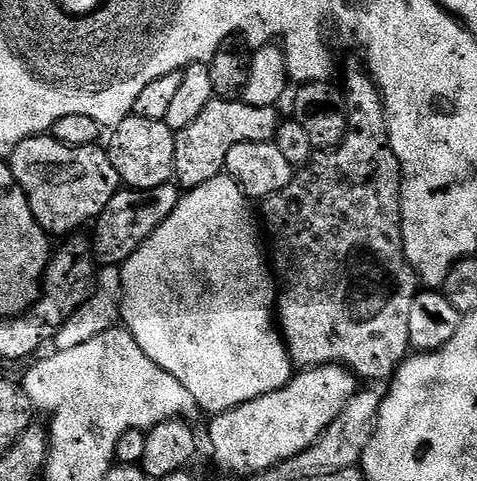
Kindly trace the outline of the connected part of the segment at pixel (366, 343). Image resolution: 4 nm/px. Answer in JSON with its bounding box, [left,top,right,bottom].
[262,68,421,382]

